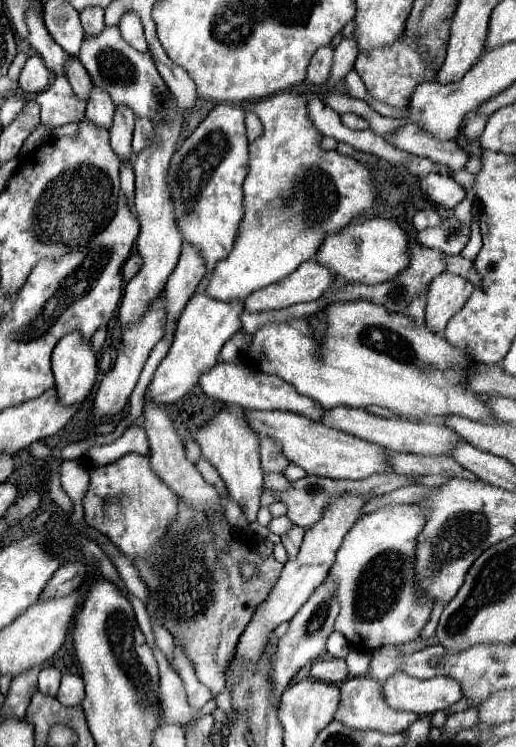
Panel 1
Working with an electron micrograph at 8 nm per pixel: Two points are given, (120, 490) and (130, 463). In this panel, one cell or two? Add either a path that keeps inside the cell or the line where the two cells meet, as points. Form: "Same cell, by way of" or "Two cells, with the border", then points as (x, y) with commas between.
Same cell, by way of (130, 477)

